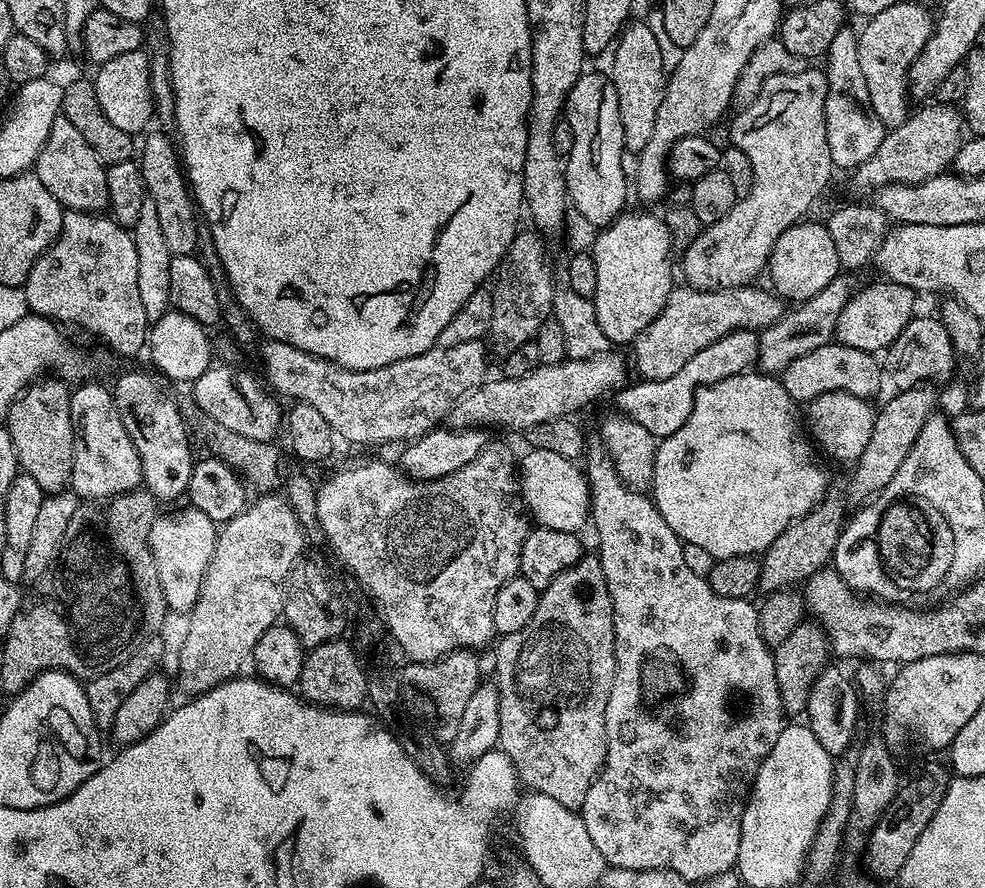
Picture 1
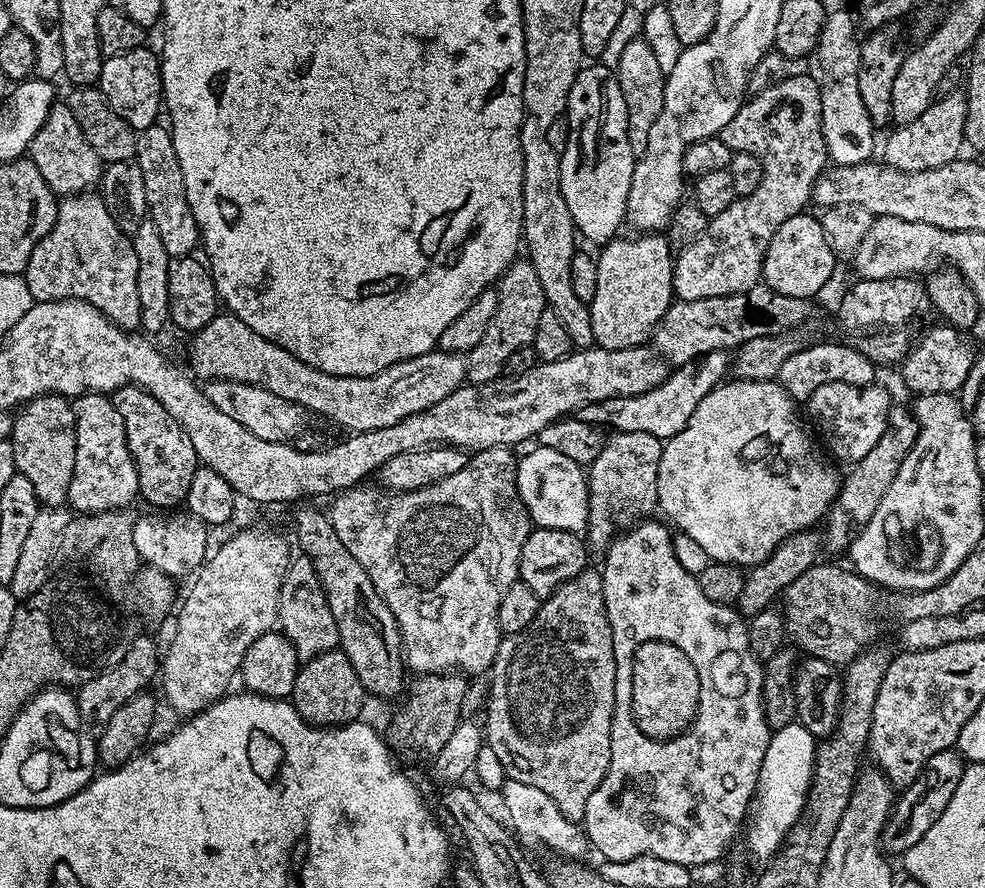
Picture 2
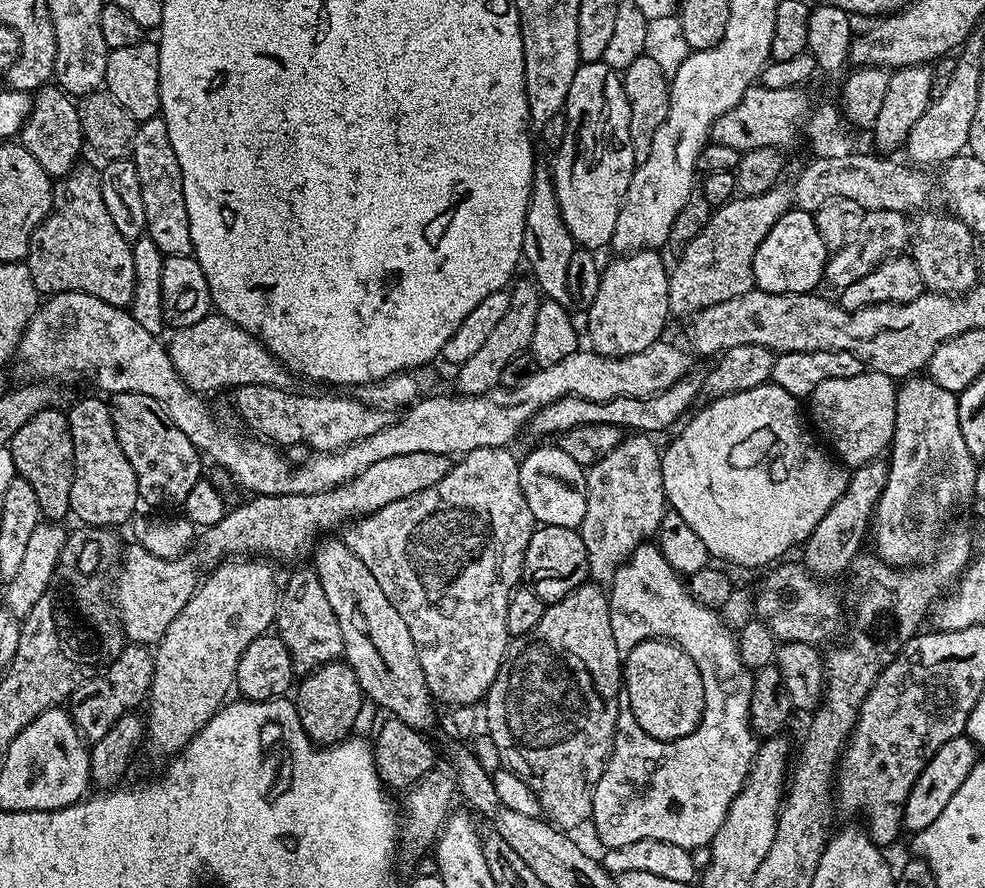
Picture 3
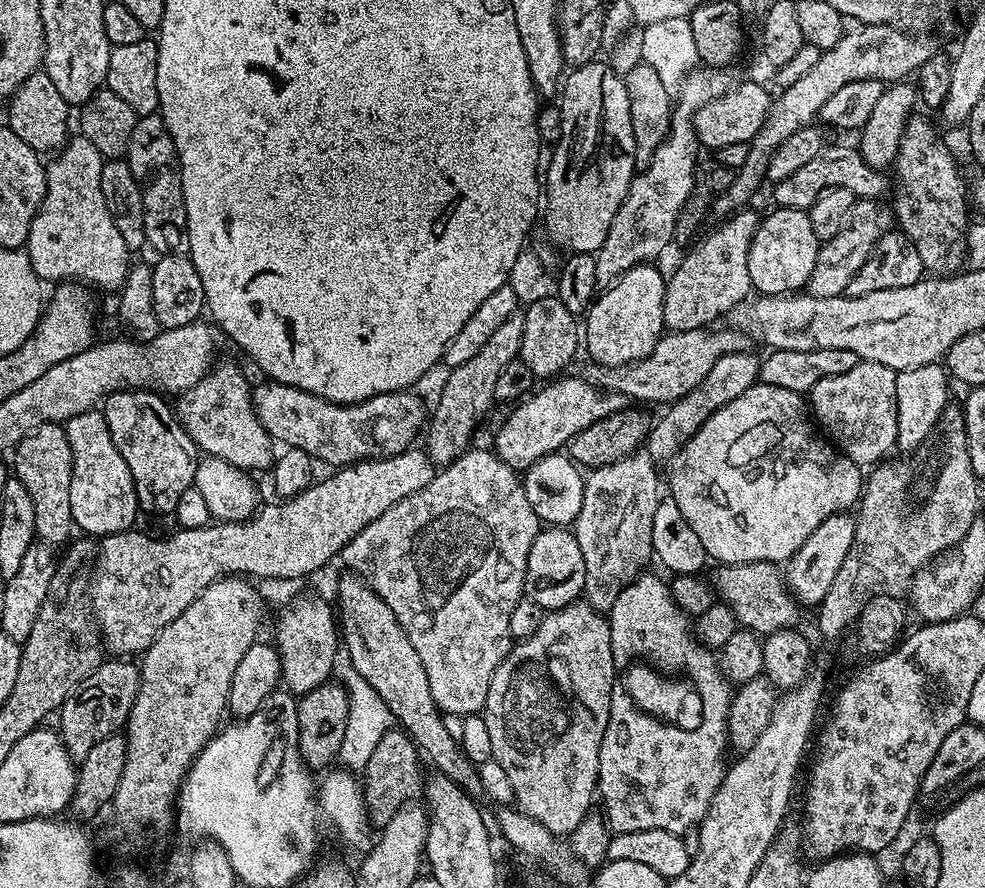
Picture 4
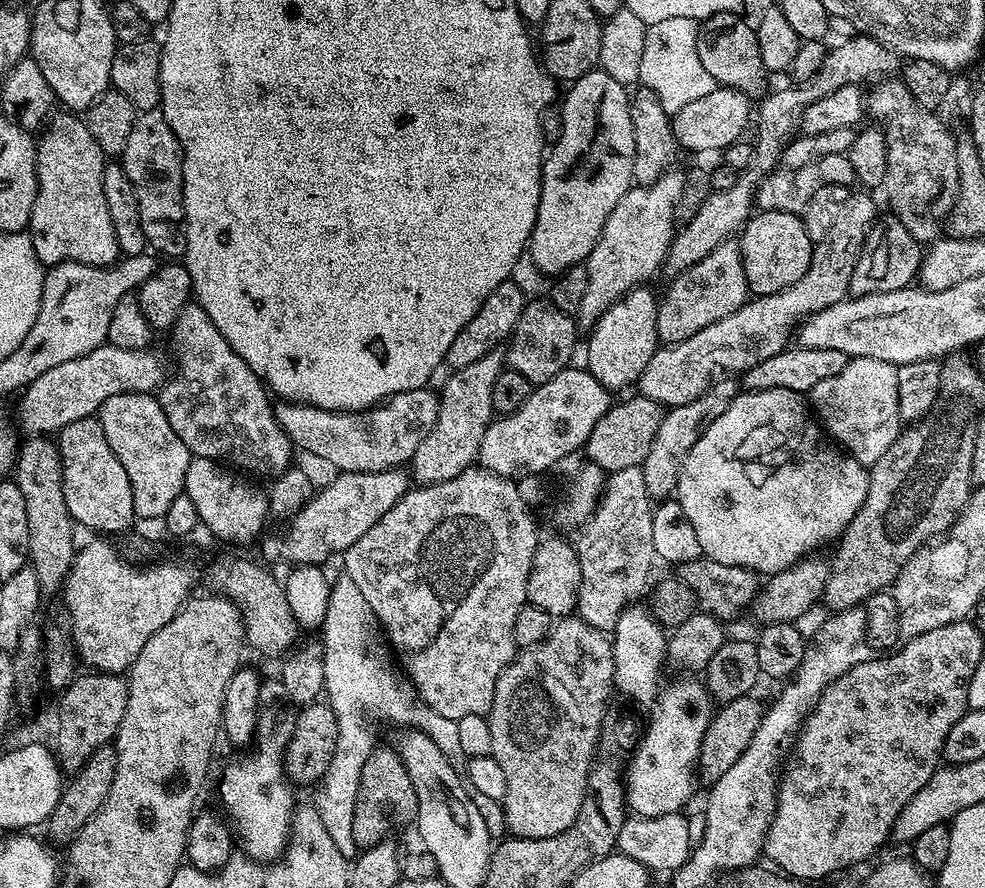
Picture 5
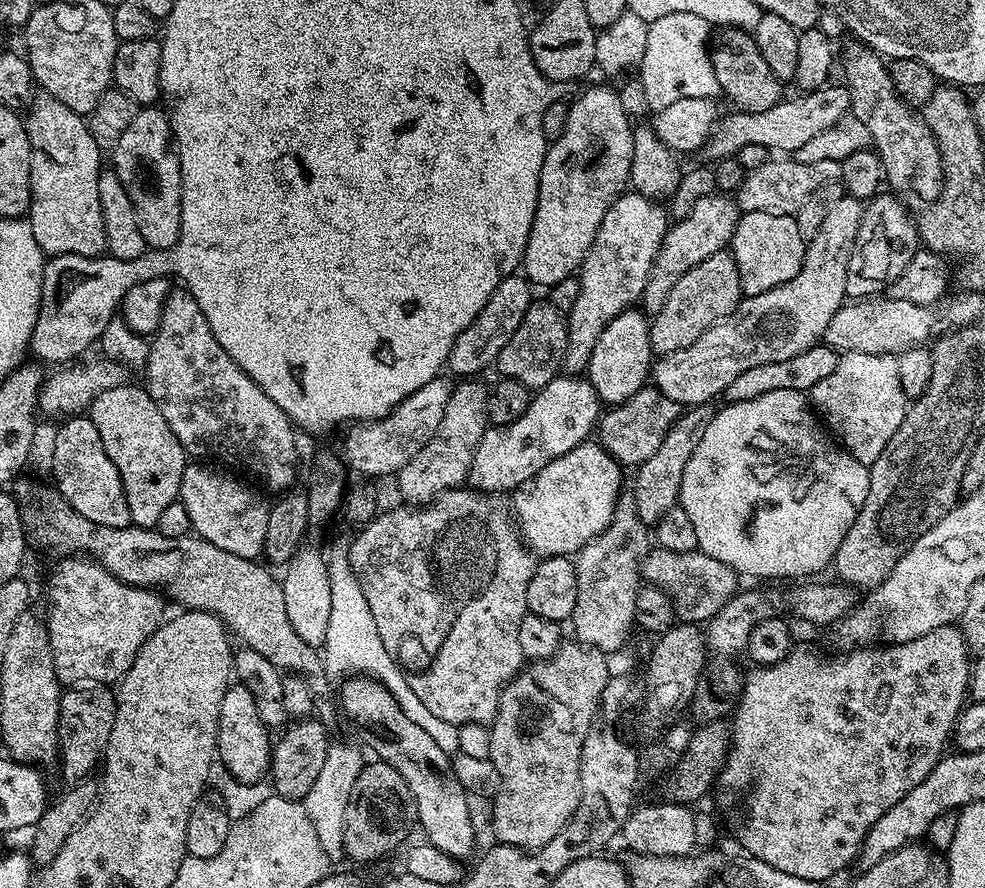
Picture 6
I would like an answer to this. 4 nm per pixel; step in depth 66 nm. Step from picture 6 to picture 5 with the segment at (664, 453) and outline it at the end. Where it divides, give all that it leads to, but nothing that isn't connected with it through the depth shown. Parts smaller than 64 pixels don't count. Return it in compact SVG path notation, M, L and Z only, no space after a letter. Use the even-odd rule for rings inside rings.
M717 378L701 396L694 398L694 402L686 402L682 406L668 408L665 411L662 426L658 426L658 434L654 434L650 454L646 454L643 464L640 465L642 478L646 478L646 490L653 501L663 502L675 493L680 467L690 446L694 446L694 442L702 438L706 426L710 426L714 418L719 418L726 410L726 406L730 406L730 402L734 402L734 398L738 395L738 384L736 388L732 380L735 379Z

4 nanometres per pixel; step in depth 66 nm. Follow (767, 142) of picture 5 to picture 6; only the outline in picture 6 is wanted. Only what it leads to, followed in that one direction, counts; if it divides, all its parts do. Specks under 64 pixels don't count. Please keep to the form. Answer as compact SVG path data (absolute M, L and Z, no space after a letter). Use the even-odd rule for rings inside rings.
M713 194L699 200L698 206L694 206L694 210L686 214L686 218L675 221L664 235L662 246L650 266L644 292L639 298L643 311L655 314L662 310L662 306L666 306L666 298L670 298L670 290L674 290L678 278L682 278L686 270L698 266L698 262L706 262L710 254L725 251L731 245L732 235L741 215L741 210L731 195Z

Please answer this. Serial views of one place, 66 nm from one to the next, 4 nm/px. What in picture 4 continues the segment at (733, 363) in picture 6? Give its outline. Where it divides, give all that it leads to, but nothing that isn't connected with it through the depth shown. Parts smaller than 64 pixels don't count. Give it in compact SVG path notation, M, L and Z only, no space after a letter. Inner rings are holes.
M872 198L857 199L855 206L850 210L848 220L840 227L838 234L821 243L818 262L814 262L814 274L810 274L808 279L807 295L830 298L847 293L854 274L862 270L874 246L894 228L893 209L891 207L880 209L876 204L879 203ZM699 328L689 332L665 334L660 337L658 346L654 346L654 350L650 350L646 358L642 358L637 364L628 364L624 368L597 371L598 374L594 377L595 383L601 389L621 392L632 402L645 400L648 404L667 406L672 401L680 400L686 394L690 394L690 390L694 390L694 386L698 386L698 382L706 378L710 366L714 366L718 358L731 352L745 351L745 337L741 333L735 330L712 331L716 330Z

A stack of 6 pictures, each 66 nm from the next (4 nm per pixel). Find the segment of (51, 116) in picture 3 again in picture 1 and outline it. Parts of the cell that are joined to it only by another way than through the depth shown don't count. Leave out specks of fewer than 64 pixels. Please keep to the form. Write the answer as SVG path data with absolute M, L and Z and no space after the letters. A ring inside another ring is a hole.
M63 114L54 118L50 134L46 134L46 142L34 165L34 175L50 194L54 194L54 198L58 198L60 207L69 212L100 214L107 209L106 166L98 154L90 150L90 142L82 138L82 133Z

